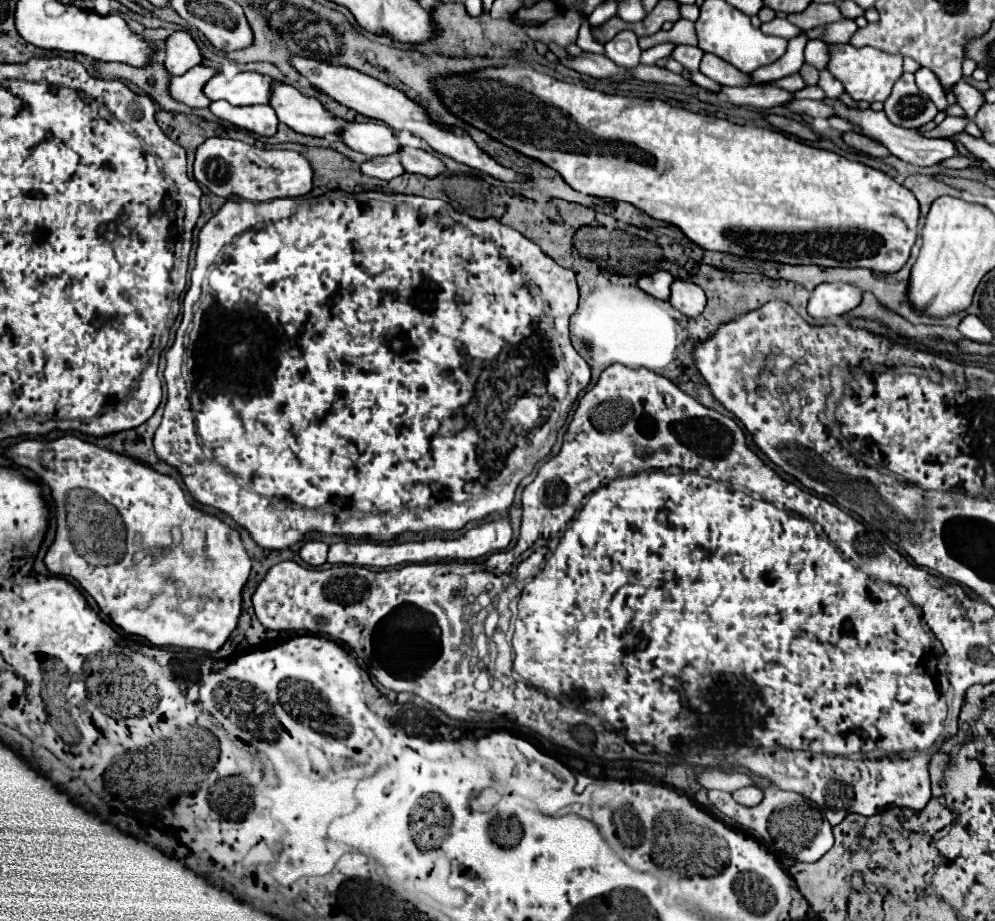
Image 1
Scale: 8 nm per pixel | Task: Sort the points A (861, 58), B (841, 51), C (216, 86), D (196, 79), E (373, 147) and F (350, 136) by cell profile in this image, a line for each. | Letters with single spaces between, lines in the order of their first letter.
A B
C
D
E F

